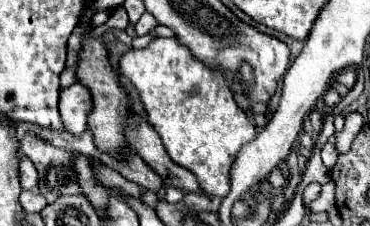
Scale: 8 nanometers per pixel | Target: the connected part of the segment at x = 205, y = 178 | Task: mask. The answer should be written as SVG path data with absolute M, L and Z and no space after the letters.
M158 37L144 49L130 49L120 57L118 65L120 73L126 79L130 79L130 83L136 87L142 105L148 113L148 121L160 135L170 159L176 165L192 171L198 177L198 185L206 195L224 197L230 191L230 167L236 161L238 151L256 137L256 127L248 121L246 113L236 105L226 79L218 71L196 61L188 53L188 49L178 45L174 37Z

